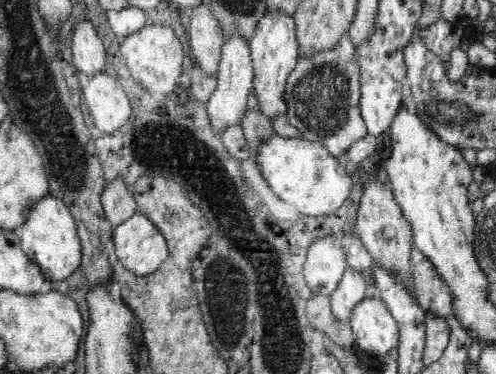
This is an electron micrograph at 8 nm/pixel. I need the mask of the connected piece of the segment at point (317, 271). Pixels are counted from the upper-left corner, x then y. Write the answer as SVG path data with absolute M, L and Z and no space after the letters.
M333 234L314 240L306 252L305 281L312 294L330 296L344 276L348 263L342 244Z

